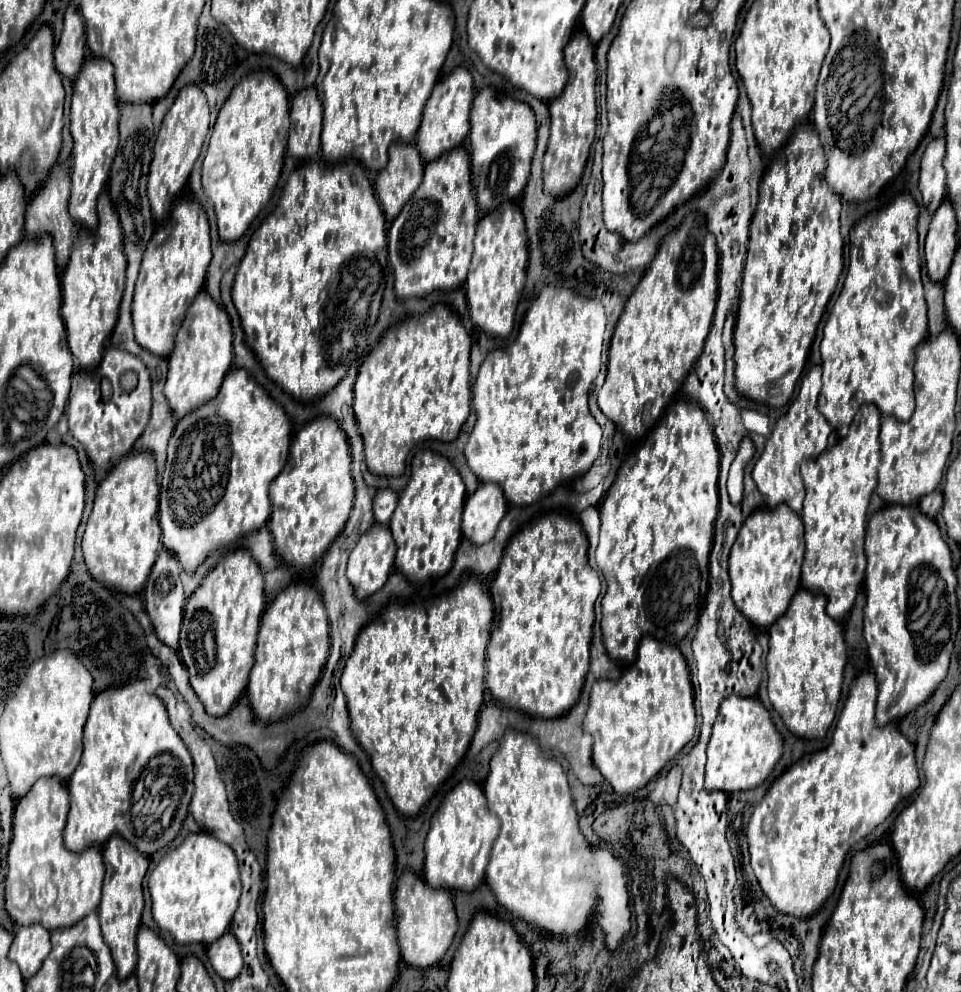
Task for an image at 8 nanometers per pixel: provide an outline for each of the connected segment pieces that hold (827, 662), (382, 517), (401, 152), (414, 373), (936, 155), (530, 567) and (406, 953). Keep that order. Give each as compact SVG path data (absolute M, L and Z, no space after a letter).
M799 589L787 613L769 629L769 699L775 711L791 733L801 733L801 739L825 737L839 705L843 669L847 663L841 625L825 613L827 597Z
M381 489L375 499L373 499L373 511L375 511L375 521L381 525L389 525L391 515L397 505L397 493L391 489Z
M391 145L389 163L375 181L375 193L387 221L393 221L423 179L423 161L415 145Z
M437 305L431 313L389 329L381 345L369 353L357 373L353 409L365 445L365 463L373 475L403 475L409 451L423 439L457 439L471 413L469 351L471 337L459 317Z
M939 137L931 141L925 149L925 155L921 159L921 177L919 177L919 189L923 195L923 203L933 215L939 205L945 199L945 167L943 167L943 157L945 157L945 139Z
M547 515L541 517L533 523L529 523L525 529L521 529L519 533L515 533L503 553L501 565L495 573L495 579L491 583L491 599L495 605L495 623L493 623L493 631L491 631L491 639L487 645L487 689L491 691L491 695L505 703L511 709L519 709L525 711L533 717L543 717L543 719L555 719L561 717L563 713L567 713L581 695L581 687L585 683L585 675L589 671L589 645L591 645L591 637L593 637L593 621L595 621L595 601L599 597L601 591L601 579L597 575L595 569L589 567L587 561L587 547L589 547L589 539L583 531L583 525L575 519L569 517L561 517L561 515Z
M403 871L397 879L395 919L397 919L397 939L401 947L401 957L407 965L417 969L437 965L451 947L459 927L453 907L453 895L445 893L445 889L429 889L429 885L425 885L425 881L421 881L411 871Z

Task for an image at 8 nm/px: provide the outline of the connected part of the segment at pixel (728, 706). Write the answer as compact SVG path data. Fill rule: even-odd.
M727 697L721 707L707 745L705 791L747 791L759 787L783 755L783 739L775 731L767 709L755 697Z

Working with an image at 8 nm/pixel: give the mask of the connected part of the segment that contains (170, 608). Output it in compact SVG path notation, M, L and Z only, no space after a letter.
M163 551L153 567L153 573L149 575L149 581L143 589L143 601L145 601L145 609L149 613L149 619L153 623L155 635L161 643L165 643L171 649L179 647L179 629L181 629L181 621L183 621L183 611L185 611L185 595L183 595L183 587L181 587L181 579L179 579L179 563L177 559Z

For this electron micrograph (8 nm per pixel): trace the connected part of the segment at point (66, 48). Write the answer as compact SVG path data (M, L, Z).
M69 5L65 13L65 27L59 45L55 47L55 67L63 77L73 81L79 75L83 61L85 61L85 27L77 9Z

